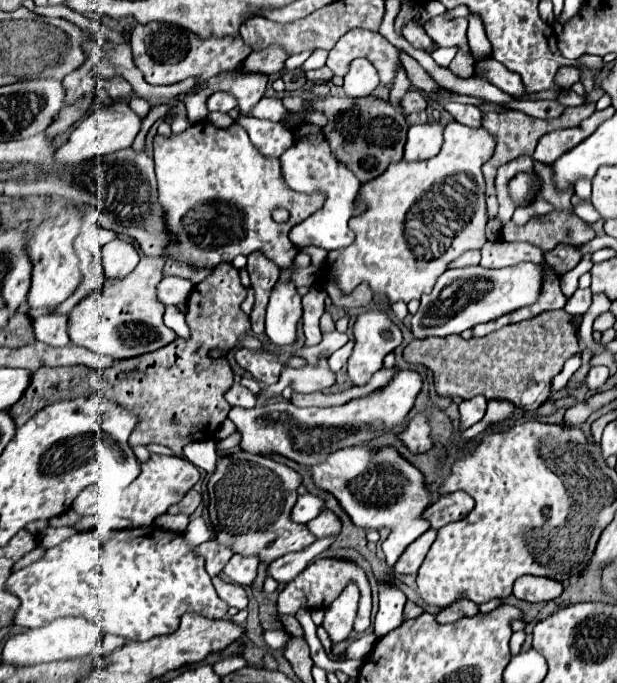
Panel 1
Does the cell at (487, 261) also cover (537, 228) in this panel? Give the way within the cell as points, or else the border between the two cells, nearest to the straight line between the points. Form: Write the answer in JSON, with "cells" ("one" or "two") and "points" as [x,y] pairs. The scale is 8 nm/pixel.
{"cells":"two","points":[[498,239],[507,242],[531,242],[532,245],[540,247],[540,249],[542,249],[542,251],[545,252]]}

